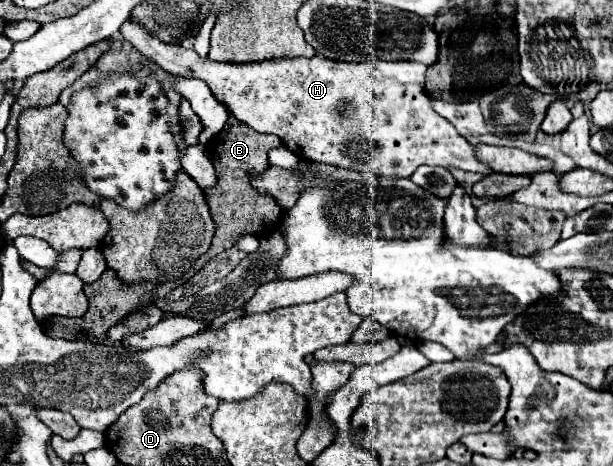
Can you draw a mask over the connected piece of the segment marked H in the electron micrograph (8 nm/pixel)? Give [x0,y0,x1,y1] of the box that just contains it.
[120,22,492,178]

